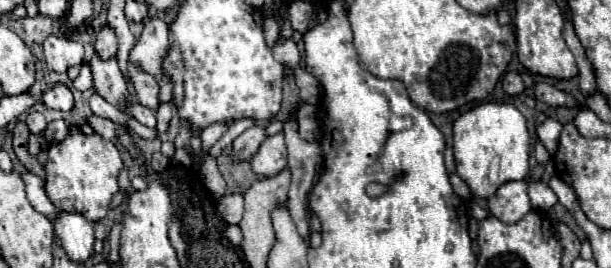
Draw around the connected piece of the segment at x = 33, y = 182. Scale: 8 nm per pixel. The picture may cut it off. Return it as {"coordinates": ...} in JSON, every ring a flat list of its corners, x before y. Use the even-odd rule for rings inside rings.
{"coordinates":[[29,171,21,173,21,179,25,183,25,191,27,191,27,197,29,197,31,205,39,213,43,213,43,215,47,215,51,219,51,213,57,213,57,207,49,201,49,197,45,193,45,183,39,177,35,177,33,173,29,173]]}

